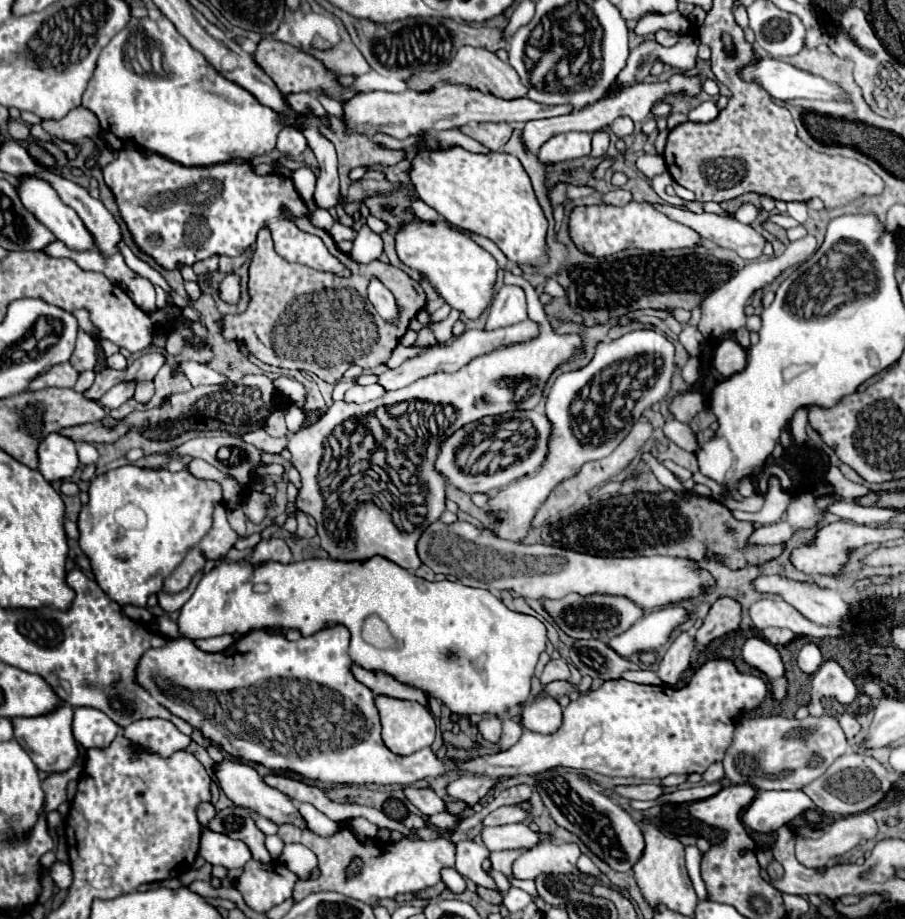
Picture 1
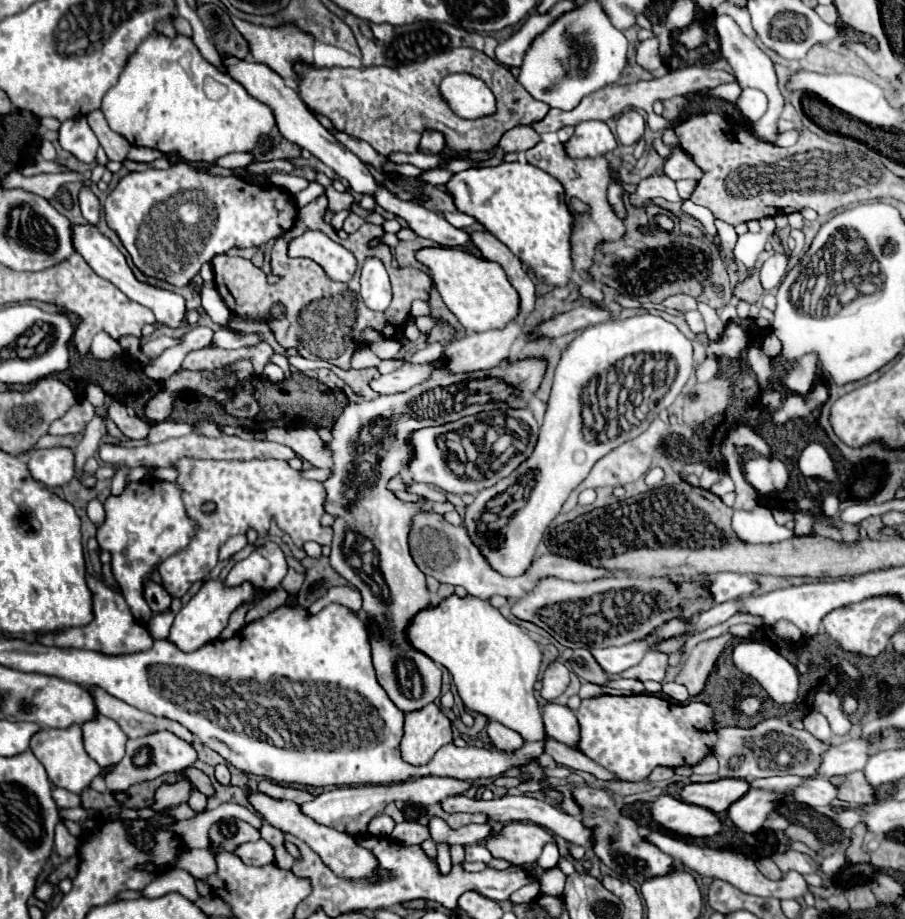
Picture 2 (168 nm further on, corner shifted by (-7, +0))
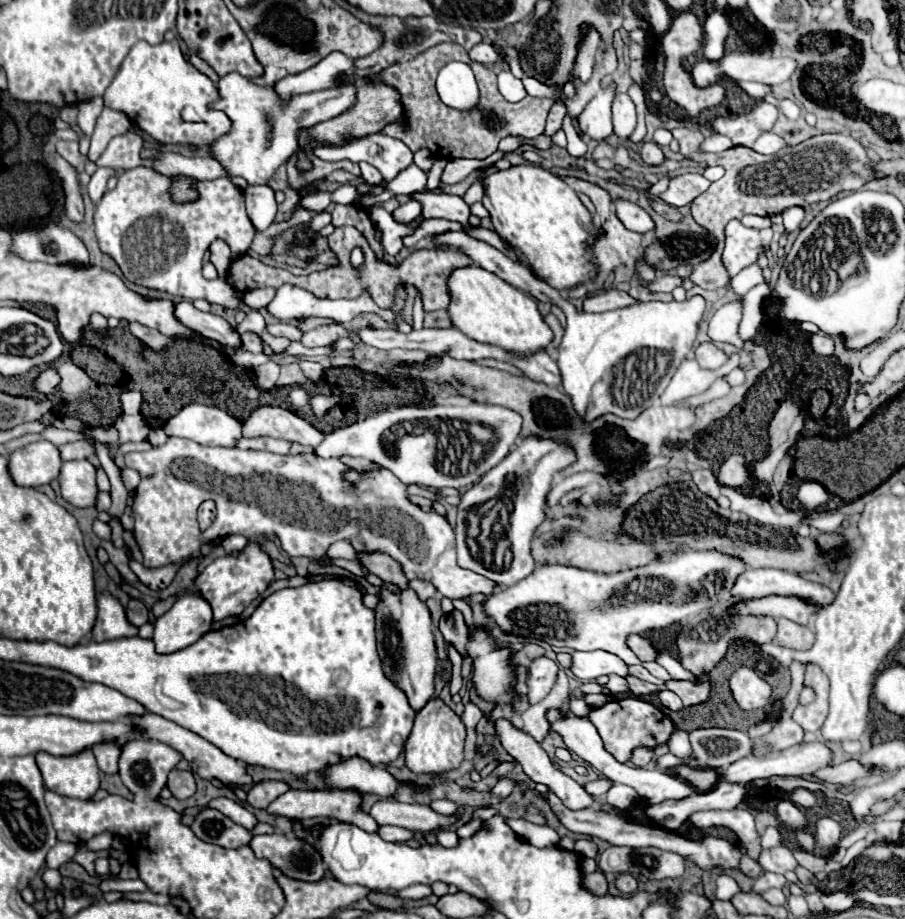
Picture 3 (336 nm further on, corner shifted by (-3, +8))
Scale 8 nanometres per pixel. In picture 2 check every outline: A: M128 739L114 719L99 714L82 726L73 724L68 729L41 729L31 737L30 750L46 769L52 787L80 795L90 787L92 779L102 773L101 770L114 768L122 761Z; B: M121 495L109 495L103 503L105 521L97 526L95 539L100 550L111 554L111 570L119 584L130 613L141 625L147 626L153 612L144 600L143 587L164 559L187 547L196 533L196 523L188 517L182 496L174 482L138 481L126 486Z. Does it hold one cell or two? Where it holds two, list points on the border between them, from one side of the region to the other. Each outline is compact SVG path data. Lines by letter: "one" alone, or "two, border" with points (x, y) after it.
A: two, border (81, 726), (80, 730), (85, 751), (101, 769)
B: one

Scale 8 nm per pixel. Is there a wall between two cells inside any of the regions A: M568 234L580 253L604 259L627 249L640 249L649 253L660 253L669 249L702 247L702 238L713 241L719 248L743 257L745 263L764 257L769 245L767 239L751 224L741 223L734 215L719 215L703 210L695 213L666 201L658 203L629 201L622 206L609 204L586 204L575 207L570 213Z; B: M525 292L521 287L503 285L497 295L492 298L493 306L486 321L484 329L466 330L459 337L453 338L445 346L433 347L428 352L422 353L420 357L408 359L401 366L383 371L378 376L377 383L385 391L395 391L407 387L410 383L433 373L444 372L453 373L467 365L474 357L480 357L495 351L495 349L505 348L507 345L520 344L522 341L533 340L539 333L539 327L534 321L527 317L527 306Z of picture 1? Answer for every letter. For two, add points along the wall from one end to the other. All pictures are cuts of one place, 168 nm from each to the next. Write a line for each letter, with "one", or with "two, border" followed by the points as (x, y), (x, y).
A: two, border (651, 204), (671, 219), (692, 228), (701, 238)
B: two, border (527, 319), (504, 327), (484, 329)

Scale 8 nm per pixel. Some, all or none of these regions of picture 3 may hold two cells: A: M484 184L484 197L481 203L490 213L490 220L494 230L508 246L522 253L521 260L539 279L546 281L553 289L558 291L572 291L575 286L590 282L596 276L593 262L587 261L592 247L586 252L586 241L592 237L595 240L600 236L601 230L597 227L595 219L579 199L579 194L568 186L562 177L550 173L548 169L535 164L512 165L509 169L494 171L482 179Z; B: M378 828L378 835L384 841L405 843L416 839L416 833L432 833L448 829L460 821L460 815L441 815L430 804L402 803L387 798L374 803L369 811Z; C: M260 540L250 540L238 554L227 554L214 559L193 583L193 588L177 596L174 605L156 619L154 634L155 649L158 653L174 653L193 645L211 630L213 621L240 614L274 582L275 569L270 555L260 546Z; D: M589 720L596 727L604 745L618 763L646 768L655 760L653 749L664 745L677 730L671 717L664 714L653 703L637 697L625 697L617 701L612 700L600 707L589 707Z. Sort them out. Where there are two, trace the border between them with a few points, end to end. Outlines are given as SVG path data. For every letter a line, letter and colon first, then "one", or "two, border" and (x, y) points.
A: one
B: two, border (379, 826), (381, 824), (395, 824), (416, 832)
C: two, border (193, 588), (198, 591), (211, 607), (213, 620)
D: two, border (652, 749), (645, 746), (637, 748), (631, 754), (630, 763)

